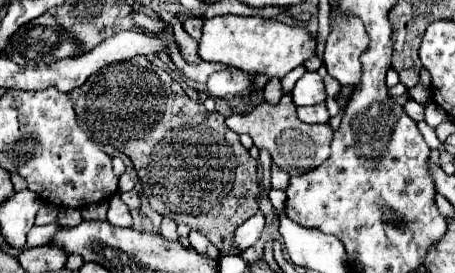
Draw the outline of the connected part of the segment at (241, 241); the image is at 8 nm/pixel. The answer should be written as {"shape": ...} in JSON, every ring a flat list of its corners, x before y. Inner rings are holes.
{"shape":[[258,211,254,217,250,217,246,223,242,223,242,225,238,225,236,227,236,231,234,231,234,237,232,237,232,245,238,249,238,251,246,251,248,247,252,247,256,241,258,241,258,237,260,237,260,233,262,233,262,229,264,229,264,215,262,215,262,211]]}

